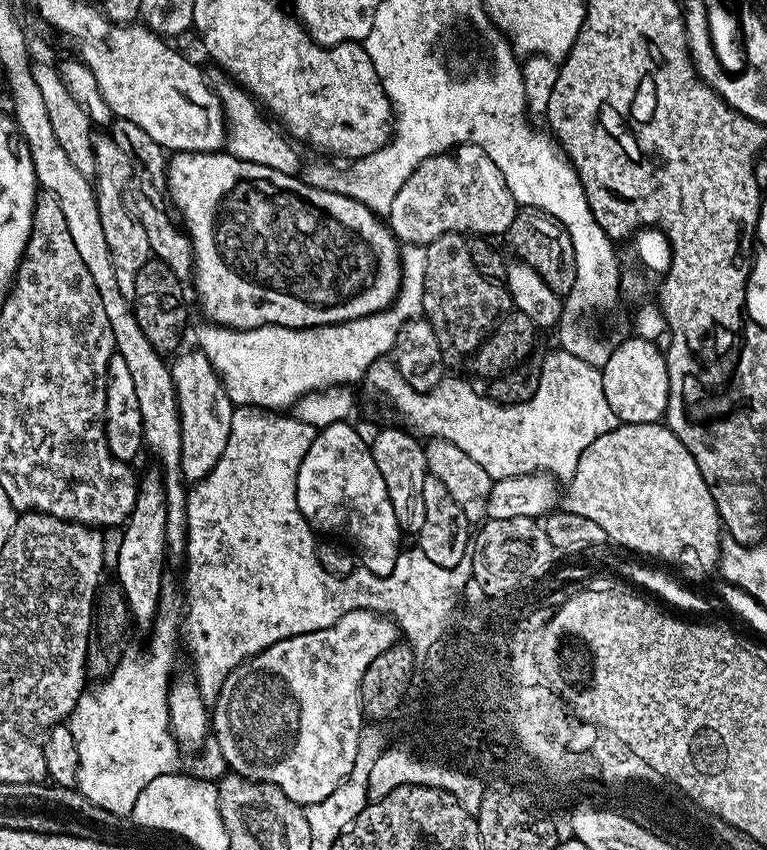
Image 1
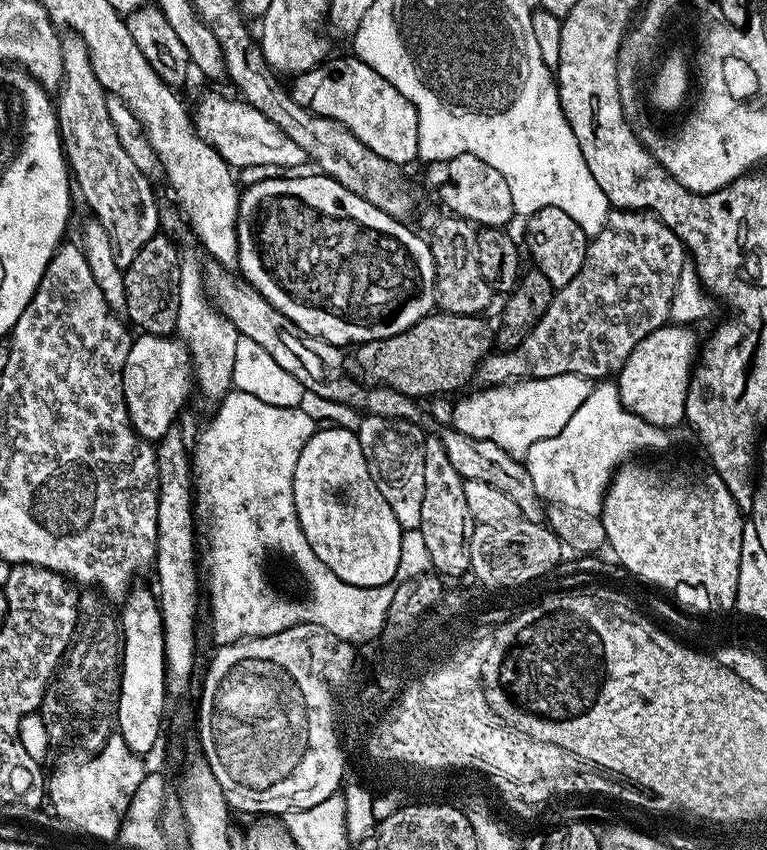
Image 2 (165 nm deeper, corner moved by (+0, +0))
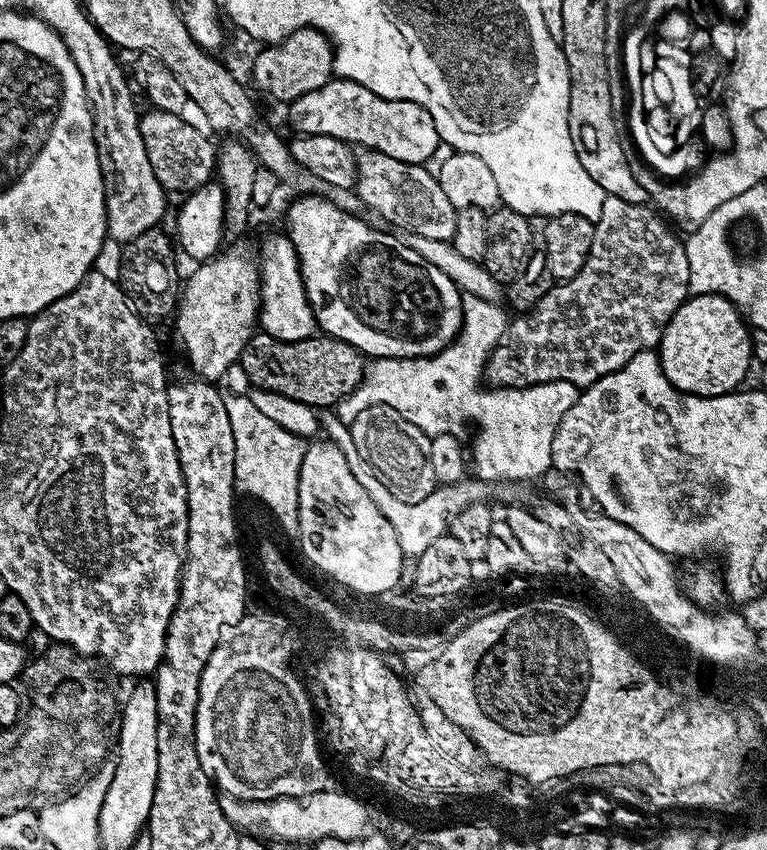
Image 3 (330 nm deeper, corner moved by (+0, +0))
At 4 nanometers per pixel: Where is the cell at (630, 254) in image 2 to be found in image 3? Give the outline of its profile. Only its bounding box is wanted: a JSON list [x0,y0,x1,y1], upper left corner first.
[483,195,690,388]

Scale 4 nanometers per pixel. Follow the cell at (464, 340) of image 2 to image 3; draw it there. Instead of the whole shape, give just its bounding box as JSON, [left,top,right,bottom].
[238,330,366,410]

